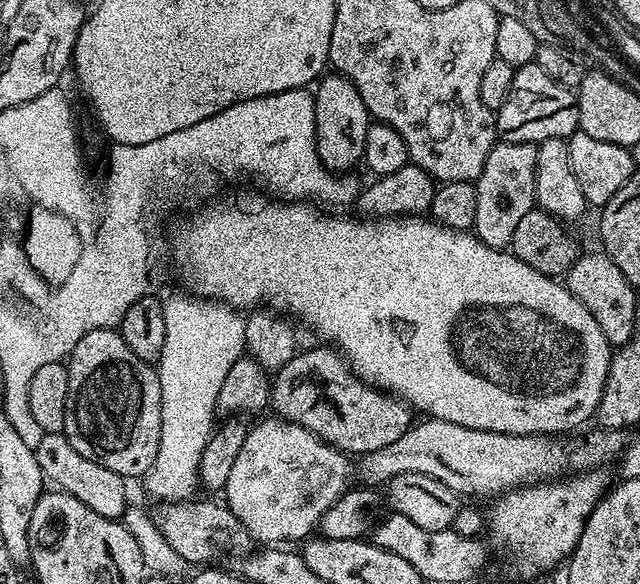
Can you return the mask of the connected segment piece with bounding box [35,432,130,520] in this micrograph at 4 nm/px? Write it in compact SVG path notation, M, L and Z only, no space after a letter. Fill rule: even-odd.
M46 432L42 442L38 442L36 447L36 457L38 466L44 471L45 477L52 480L57 489L70 493L78 502L86 502L94 514L102 514L102 518L120 520L124 512L130 505L128 499L129 481L123 476L119 476L114 470L106 470L98 462L90 458L82 458L74 446L70 446L68 437L63 432Z

